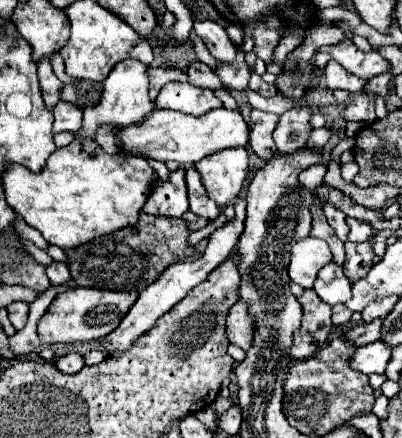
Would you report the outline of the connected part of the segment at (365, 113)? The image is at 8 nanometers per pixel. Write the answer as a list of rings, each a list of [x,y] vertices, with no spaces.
[[[353,94],[347,108],[343,110],[345,120],[361,120],[361,122],[373,122],[375,120],[375,98],[369,94]]]

